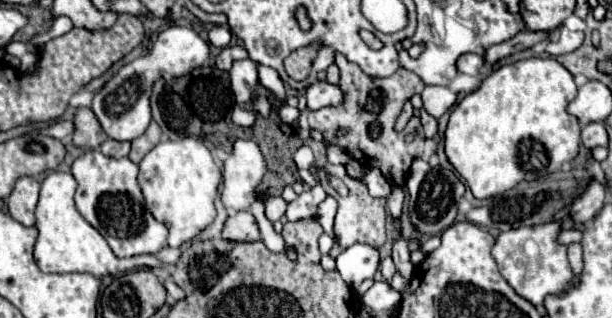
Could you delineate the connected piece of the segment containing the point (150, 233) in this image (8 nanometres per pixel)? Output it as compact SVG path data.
M87 149L73 161L71 171L79 183L75 193L79 213L107 239L117 257L133 257L143 253L155 255L167 245L167 227L161 221L155 221L151 211L145 209L145 201L137 185L139 167L129 157L113 159L105 157L97 149Z

